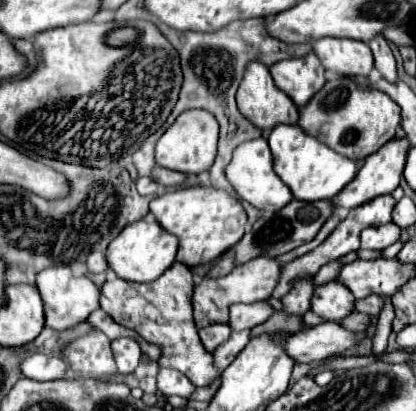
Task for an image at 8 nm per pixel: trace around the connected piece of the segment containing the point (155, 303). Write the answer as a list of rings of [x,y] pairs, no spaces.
[[[175,262],[167,268],[157,280],[147,284],[127,282],[121,278],[111,278],[101,288],[101,308],[121,326],[135,330],[141,338],[161,348],[161,358],[157,360],[161,368],[173,368],[185,374],[195,386],[209,386],[209,382],[221,378],[221,370],[213,366],[213,356],[205,350],[199,340],[193,310],[193,274],[181,262]]]

